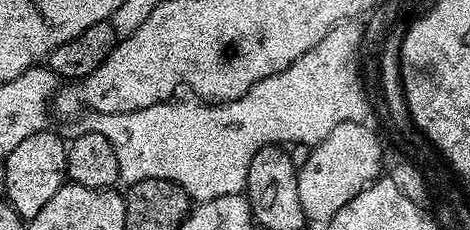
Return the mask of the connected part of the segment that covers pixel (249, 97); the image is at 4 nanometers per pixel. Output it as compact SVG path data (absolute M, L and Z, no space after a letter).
M349 20L338 25L310 52L298 56L290 68L256 82L246 96L223 104L201 104L199 101L159 102L150 108L135 110L129 114L104 114L104 136L118 156L120 182L131 184L147 178L170 180L188 193L193 203L218 200L218 196L244 194L248 184L250 160L264 146L301 142L313 147L326 140L334 128L343 122L364 122L368 114L368 102L360 87L360 70L356 67L356 53L362 49L365 27L359 21Z

